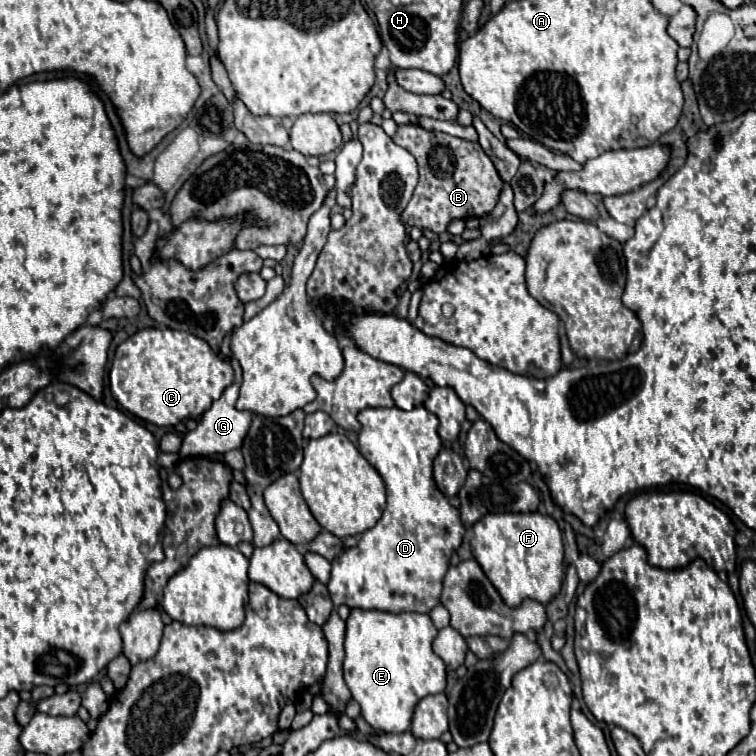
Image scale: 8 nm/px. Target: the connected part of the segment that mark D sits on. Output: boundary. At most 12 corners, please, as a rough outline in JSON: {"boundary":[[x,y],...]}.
{"boundary":[[359,412],[387,508],[333,560],[335,606],[431,612],[465,526],[439,420]]}

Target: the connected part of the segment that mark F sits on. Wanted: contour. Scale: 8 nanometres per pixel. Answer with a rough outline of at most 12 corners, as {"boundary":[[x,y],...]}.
{"boundary":[[487,514],[473,558],[507,606],[545,606],[565,578],[557,522]]}

